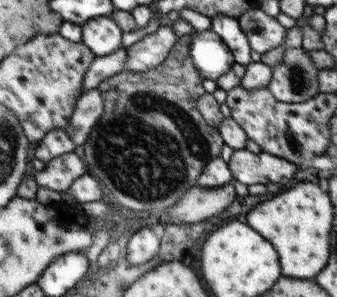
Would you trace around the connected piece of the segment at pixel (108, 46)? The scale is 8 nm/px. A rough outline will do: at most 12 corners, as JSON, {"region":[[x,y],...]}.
{"region":[[111,16],[81,24],[82,43],[95,56],[122,46],[123,31]]}

